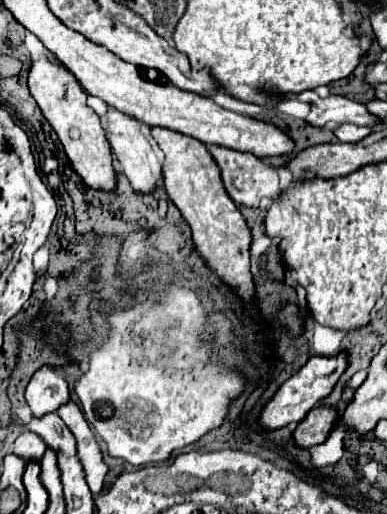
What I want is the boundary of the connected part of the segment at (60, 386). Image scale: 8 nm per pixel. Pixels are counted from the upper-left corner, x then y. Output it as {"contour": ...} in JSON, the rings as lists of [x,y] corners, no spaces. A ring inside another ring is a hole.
{"contour":[[[41,367],[29,381],[25,399],[35,417],[57,411],[61,405],[69,403],[69,387],[63,375],[53,367]]]}

